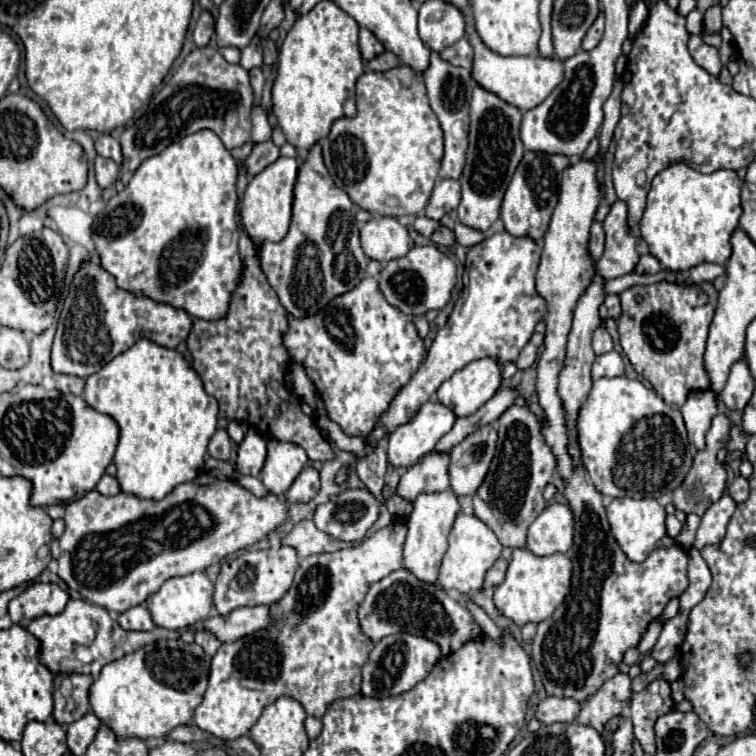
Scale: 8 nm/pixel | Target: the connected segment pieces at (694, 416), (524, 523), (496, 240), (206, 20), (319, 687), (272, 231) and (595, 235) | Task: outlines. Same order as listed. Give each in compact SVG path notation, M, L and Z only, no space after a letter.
M712 389L694 391L688 395L680 411L688 429L688 439L694 443L696 449L702 451L706 445L704 435L710 429L712 417L718 413L718 395Z
M514 405L498 419L498 447L488 475L472 497L474 515L498 535L498 541L504 547L526 547L526 529L544 511L546 501L542 491L554 475L556 457L544 441L540 419L528 409L528 405Z
M508 231L494 233L490 239L484 239L468 251L468 287L464 287L444 329L438 331L432 347L428 349L426 361L420 365L412 381L394 397L390 411L382 417L374 435L368 437L372 443L384 439L386 433L394 431L394 427L408 423L414 411L418 411L418 407L426 403L454 371L474 359L496 357L500 363L518 359L518 353L530 341L536 323L546 315L546 301L538 295L534 283L540 253L542 243L530 237L514 237Z
M202 11L196 29L194 29L194 43L198 47L206 47L210 43L210 37L214 33L214 17L210 11Z
M392 521L388 527L376 531L372 537L366 537L356 547L304 557L294 575L292 587L286 591L286 595L280 601L270 605L272 625L252 635L240 637L234 643L222 643L216 655L212 657L208 689L204 693L202 703L196 707L194 723L214 737L220 737L224 741L234 741L242 735L248 735L250 727L258 721L262 709L282 695L294 697L296 701L302 703L308 715L314 715L320 719L326 707L334 699L338 697L344 699L360 693L362 665L368 663L368 655L374 643L360 629L358 607L364 601L366 591L372 583L386 577L390 571L396 571L398 567L402 567L404 539L406 539L406 525L402 521Z
M278 157L272 165L254 175L244 191L242 223L250 239L260 245L262 241L282 241L290 225L290 207L294 197L294 179L298 177L298 161L294 157Z
M594 221L592 229L590 229L590 241L588 241L590 259L598 261L600 255L602 255L602 251L604 251L604 231L602 231L602 225L598 221Z

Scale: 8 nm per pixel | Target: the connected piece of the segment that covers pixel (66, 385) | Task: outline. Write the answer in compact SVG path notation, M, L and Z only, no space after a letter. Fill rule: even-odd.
M58 375L56 389L66 391L66 393L74 393L74 395L82 395L82 391L84 391L84 379L72 377L72 375Z

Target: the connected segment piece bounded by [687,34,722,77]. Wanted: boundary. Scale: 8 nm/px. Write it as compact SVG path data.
M690 34L687 46L690 55L692 55L692 59L694 59L700 67L704 67L710 75L716 75L716 77L720 75L720 71L722 71L722 61L720 61L718 49L706 45L700 35L694 34Z

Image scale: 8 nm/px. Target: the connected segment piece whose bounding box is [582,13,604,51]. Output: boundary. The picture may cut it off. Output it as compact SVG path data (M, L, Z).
M600 13L598 19L594 21L594 25L588 29L584 41L582 41L582 51L592 51L600 43L602 35L604 35L604 19L602 19L602 13Z

